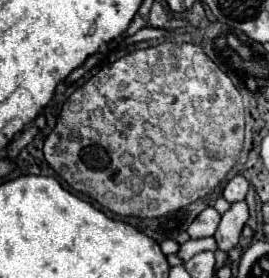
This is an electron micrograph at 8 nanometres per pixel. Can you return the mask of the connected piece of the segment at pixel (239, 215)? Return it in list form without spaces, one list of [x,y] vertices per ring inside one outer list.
[[[246,200],[234,202],[230,206],[230,210],[222,214],[222,220],[218,224],[218,230],[214,234],[220,250],[228,252],[228,250],[232,250],[238,244],[240,232],[244,228],[246,220],[248,220],[248,204],[246,204]]]

